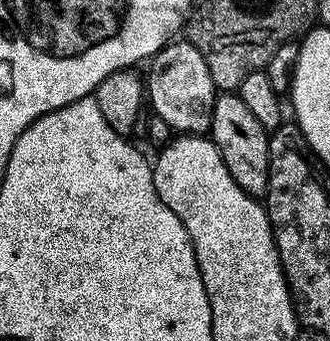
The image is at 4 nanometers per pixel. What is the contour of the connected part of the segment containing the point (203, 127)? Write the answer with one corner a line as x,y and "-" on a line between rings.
175,40
166,49
160,51
152,59
154,66
148,73
148,106
160,120
170,125
171,131
182,136
206,136
212,128
214,105
220,93
212,80
212,72
208,72
208,64
204,64
204,56
200,56
198,49
189,40

